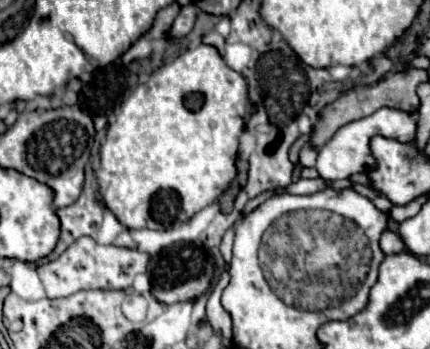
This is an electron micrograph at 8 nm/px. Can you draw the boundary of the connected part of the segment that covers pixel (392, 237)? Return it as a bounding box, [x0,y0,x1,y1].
[380,230,404,255]

